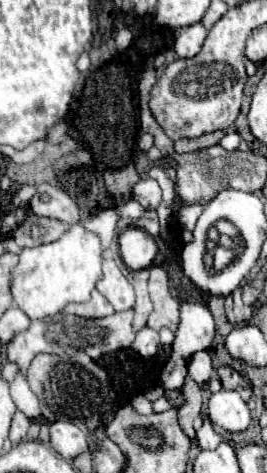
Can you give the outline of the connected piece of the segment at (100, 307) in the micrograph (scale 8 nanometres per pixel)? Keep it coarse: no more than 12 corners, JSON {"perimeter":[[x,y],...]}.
{"perimeter":[[95,290],[89,302],[69,304],[65,314],[103,318],[113,306]]}

